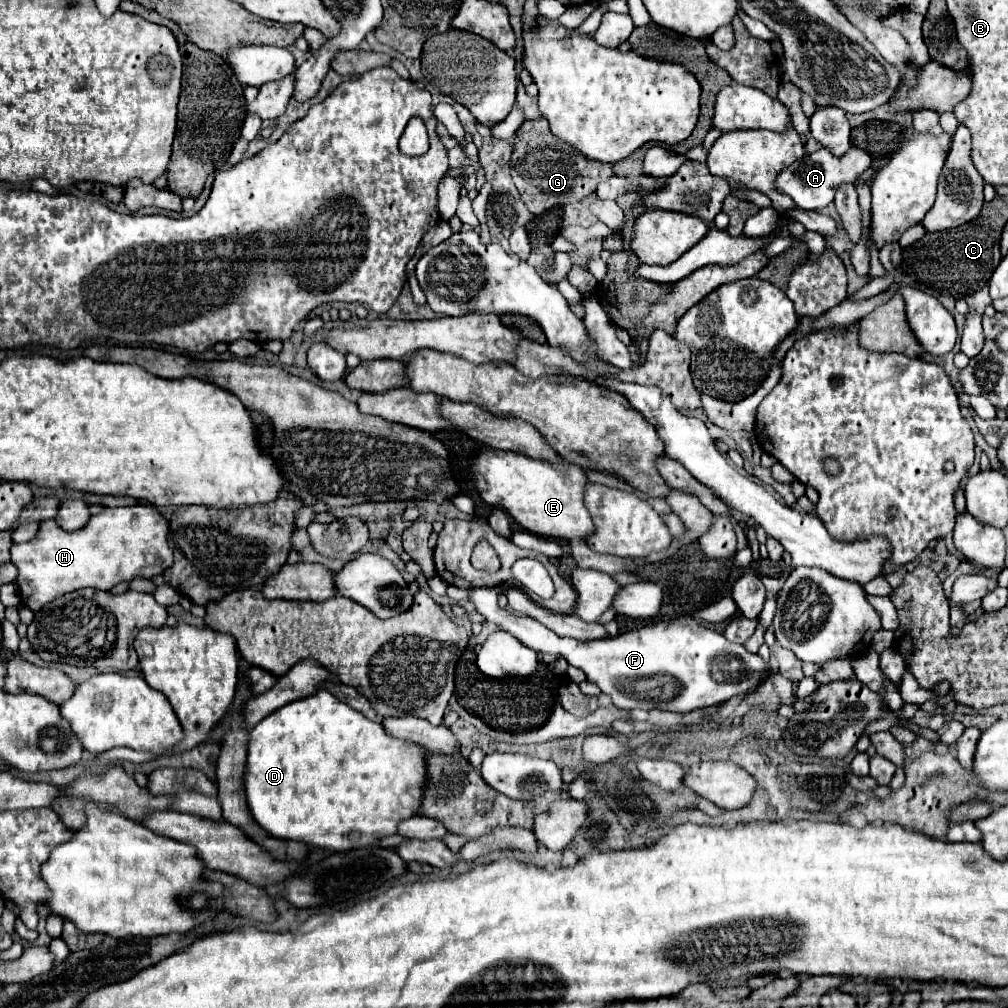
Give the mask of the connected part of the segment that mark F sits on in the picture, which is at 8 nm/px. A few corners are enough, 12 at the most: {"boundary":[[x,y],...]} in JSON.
{"boundary":[[501,610],[621,710],[691,712],[763,682],[765,662],[689,616],[581,642]]}

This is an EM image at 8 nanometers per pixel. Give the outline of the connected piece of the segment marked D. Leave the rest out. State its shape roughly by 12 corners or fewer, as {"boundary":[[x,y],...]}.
{"boundary":[[327,690],[249,734],[253,818],[333,852],[417,814],[427,748]]}

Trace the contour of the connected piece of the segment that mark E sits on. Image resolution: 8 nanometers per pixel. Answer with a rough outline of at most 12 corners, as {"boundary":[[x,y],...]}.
{"boundary":[[485,446],[471,476],[537,536],[593,534],[587,476]]}

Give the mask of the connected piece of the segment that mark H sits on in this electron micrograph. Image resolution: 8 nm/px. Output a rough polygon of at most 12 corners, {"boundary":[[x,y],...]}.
{"boundary":[[155,506],[43,520],[11,546],[27,608],[173,564]]}

